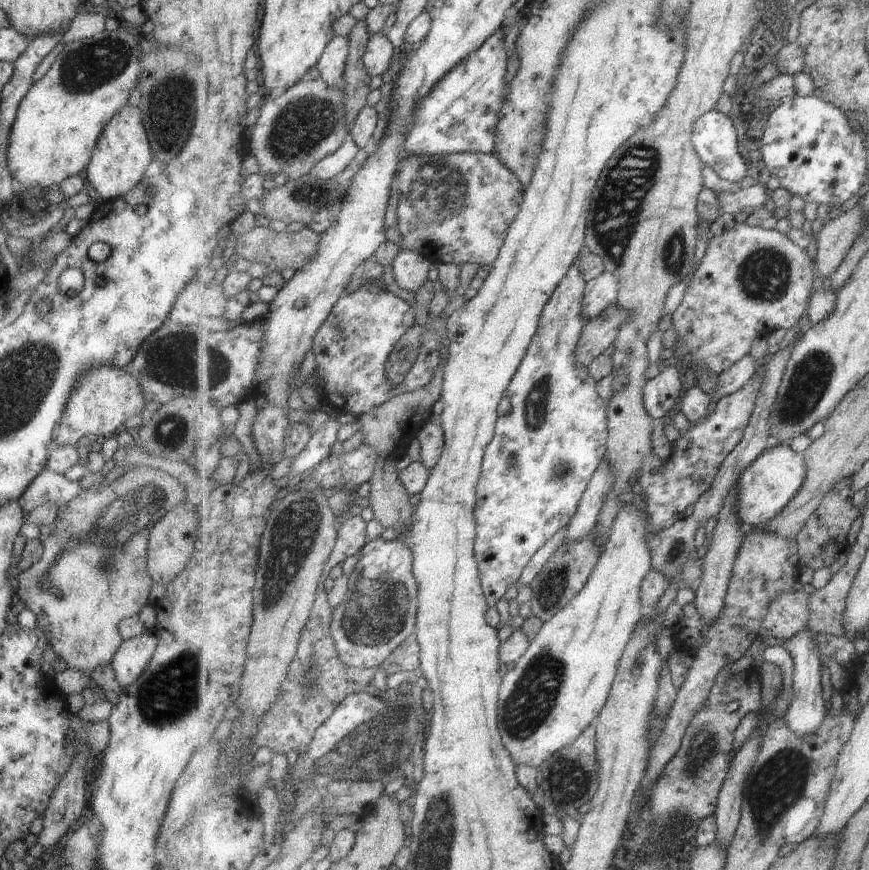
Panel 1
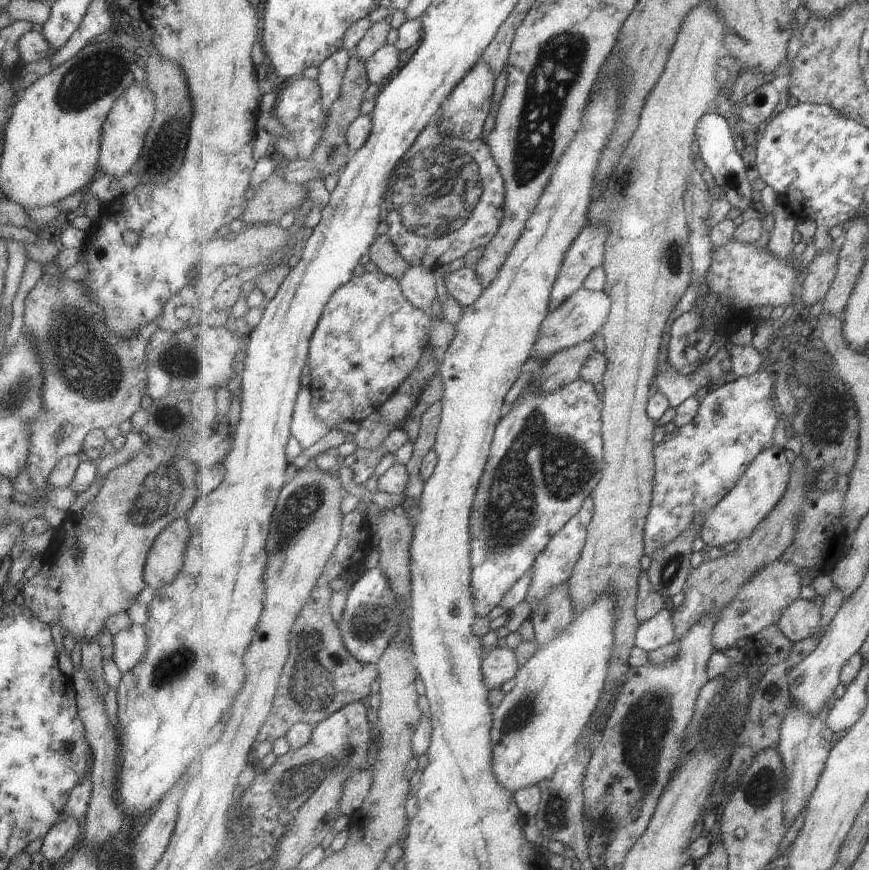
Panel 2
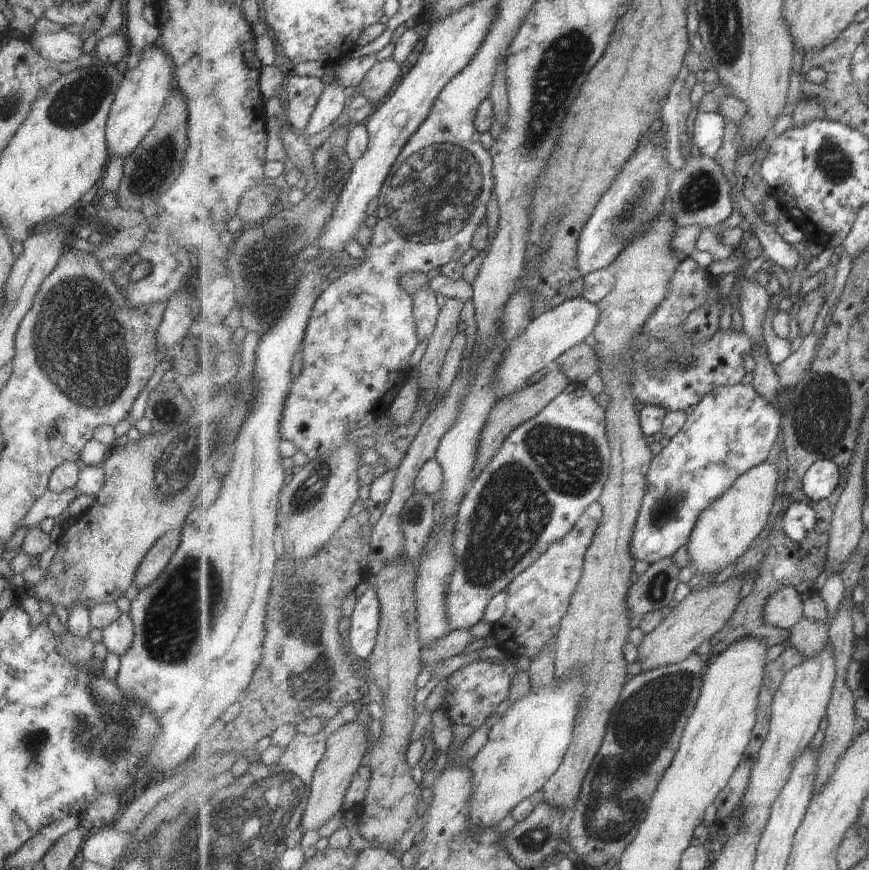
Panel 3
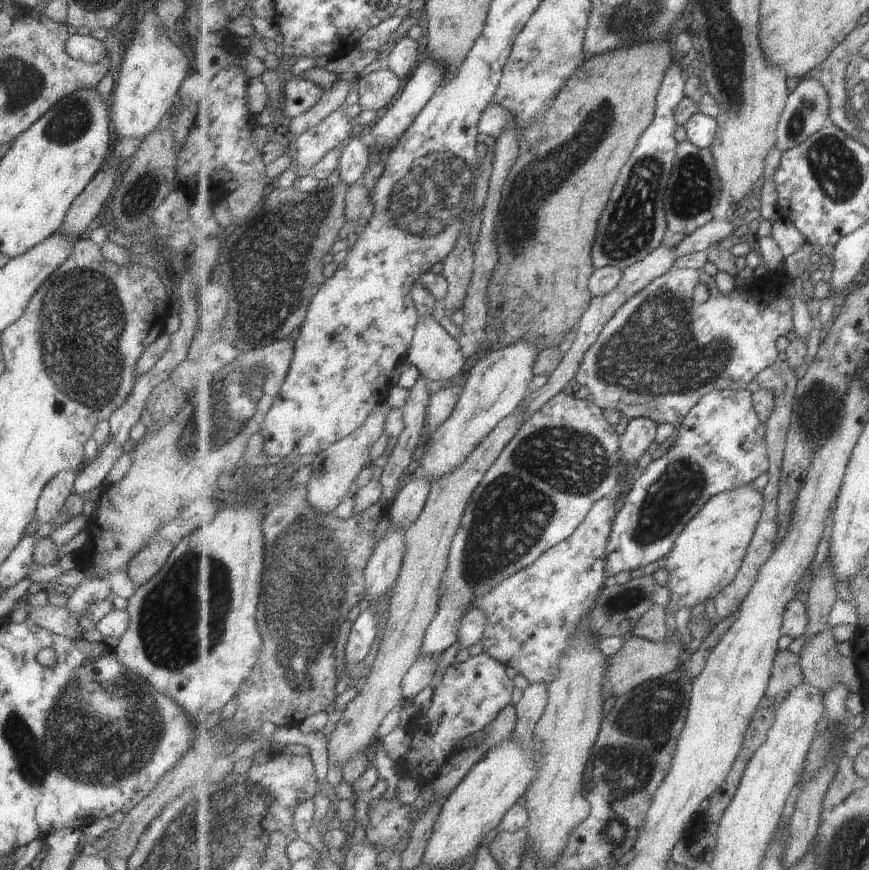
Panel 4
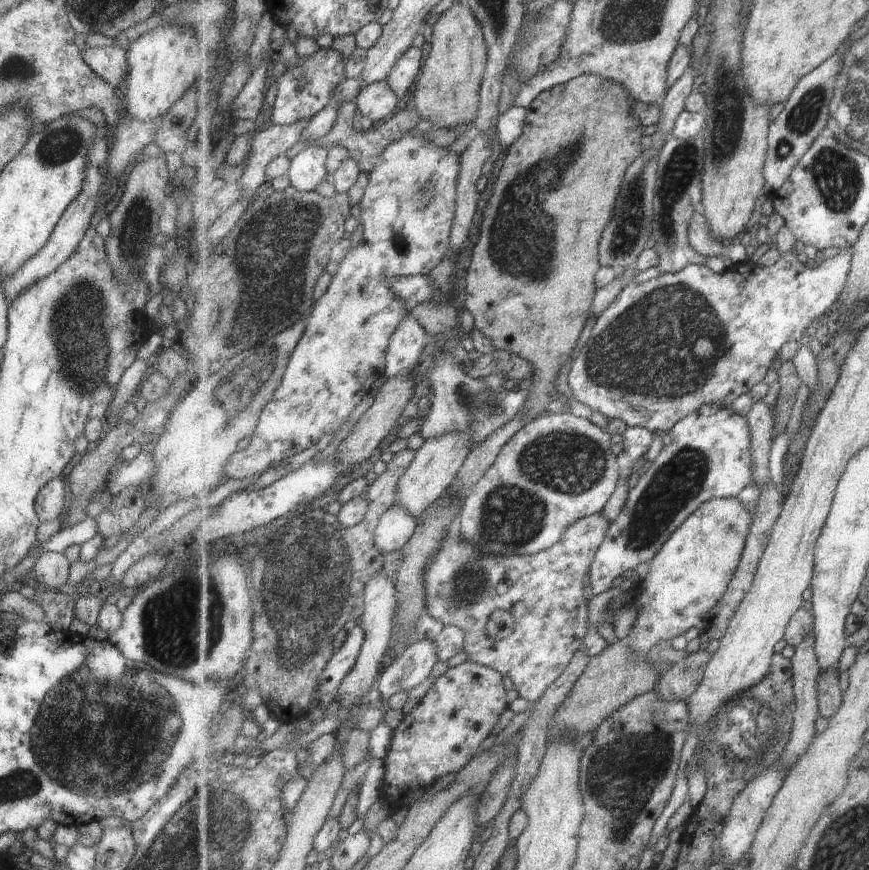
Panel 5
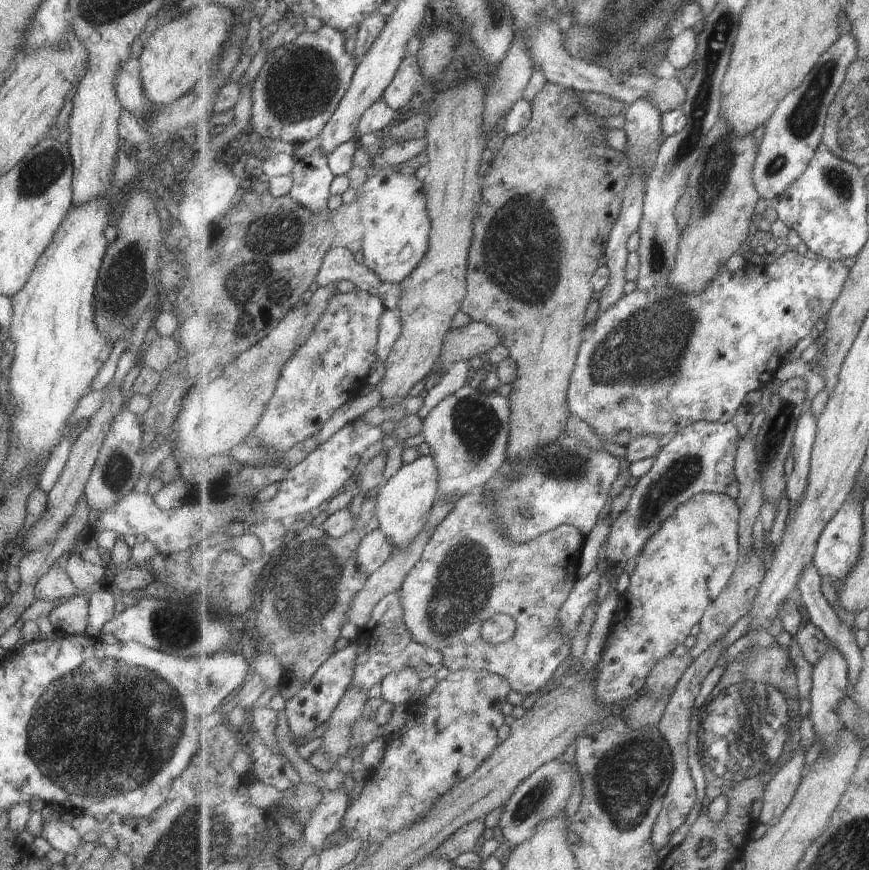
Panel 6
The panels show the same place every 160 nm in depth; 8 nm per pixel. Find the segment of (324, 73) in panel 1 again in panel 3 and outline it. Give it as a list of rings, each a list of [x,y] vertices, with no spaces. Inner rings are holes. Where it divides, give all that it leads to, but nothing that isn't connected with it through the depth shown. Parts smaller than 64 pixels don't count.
[[[325,80],[326,89],[312,114],[311,121],[307,128],[301,130],[301,134],[309,139],[319,132],[323,132],[327,126],[338,123],[348,112],[347,98],[348,92],[340,85],[329,85]]]

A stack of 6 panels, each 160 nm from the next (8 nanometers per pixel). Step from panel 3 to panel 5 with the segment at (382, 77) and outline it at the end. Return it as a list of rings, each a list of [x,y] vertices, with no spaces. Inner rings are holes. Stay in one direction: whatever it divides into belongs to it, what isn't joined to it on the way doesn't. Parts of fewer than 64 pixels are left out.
[[[381,81],[361,89],[356,102],[361,115],[367,116],[372,122],[381,122],[393,116],[399,100],[388,81]]]

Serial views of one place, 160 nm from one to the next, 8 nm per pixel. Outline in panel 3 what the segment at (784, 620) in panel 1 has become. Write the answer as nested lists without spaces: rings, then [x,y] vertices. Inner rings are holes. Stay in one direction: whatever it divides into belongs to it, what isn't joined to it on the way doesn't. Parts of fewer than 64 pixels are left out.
[[[803,617],[790,631],[789,641],[805,660],[817,658],[831,644],[830,627],[825,621]]]

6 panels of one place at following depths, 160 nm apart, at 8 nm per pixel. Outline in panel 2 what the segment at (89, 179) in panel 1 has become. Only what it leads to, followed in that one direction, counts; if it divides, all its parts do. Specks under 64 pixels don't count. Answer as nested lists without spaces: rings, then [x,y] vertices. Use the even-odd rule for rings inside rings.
[[[146,79],[133,81],[113,101],[101,127],[100,147],[98,152],[98,174],[105,173],[118,177],[129,172],[136,162],[144,143],[144,136],[154,117],[154,94],[146,87]]]

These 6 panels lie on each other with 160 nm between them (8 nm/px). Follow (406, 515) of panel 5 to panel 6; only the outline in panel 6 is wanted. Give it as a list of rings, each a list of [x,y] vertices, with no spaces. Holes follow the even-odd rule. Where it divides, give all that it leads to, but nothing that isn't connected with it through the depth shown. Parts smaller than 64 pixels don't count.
[[[381,528],[367,533],[356,550],[357,564],[366,575],[379,570],[393,554],[394,548]]]

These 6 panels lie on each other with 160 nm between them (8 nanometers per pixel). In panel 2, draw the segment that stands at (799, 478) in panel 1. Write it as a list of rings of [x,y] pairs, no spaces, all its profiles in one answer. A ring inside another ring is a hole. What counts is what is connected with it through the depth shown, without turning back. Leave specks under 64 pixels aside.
[[[773,446],[764,450],[755,462],[749,467],[744,477],[737,483],[737,486],[714,507],[710,514],[705,514],[700,537],[704,544],[715,549],[721,549],[729,542],[741,544],[749,538],[755,529],[769,516],[769,513],[776,508],[781,497],[784,496],[790,487],[789,481],[792,477],[792,463],[787,460],[787,454],[779,447]]]

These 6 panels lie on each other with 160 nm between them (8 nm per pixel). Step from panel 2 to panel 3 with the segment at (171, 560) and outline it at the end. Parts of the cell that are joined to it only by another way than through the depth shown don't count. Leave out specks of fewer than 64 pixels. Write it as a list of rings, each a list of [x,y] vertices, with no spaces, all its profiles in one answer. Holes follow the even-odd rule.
[[[180,530],[165,531],[147,549],[141,562],[134,570],[133,584],[139,588],[147,586],[164,569],[179,544]]]

